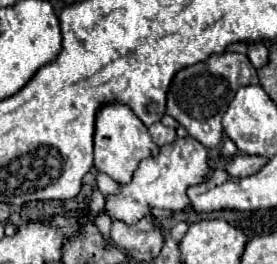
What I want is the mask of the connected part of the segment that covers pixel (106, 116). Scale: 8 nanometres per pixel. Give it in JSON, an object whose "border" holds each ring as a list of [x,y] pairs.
{"border":[[[114,103],[104,105],[96,117],[96,133],[94,133],[94,169],[112,177],[118,185],[126,185],[132,181],[132,173],[138,163],[146,157],[158,155],[158,147],[152,143],[146,125],[128,109],[126,105]]]}

